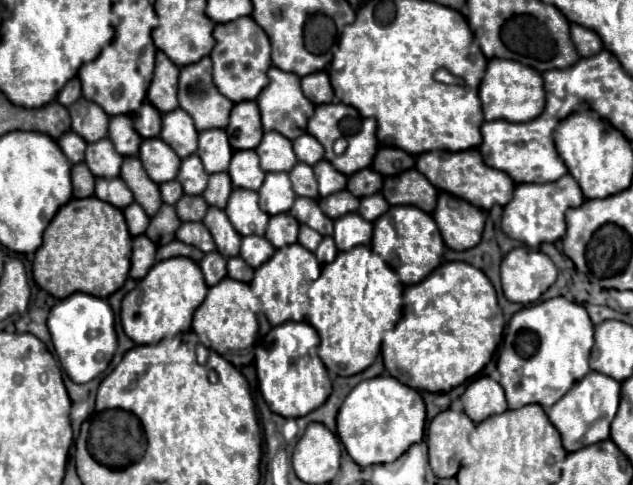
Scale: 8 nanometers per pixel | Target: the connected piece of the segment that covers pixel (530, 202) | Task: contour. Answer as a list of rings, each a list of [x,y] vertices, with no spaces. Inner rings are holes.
[[[564,175],[558,181],[552,183],[522,183],[516,185],[512,201],[504,207],[504,217],[502,217],[502,231],[510,237],[516,239],[528,247],[538,247],[540,243],[554,243],[564,237],[566,233],[566,221],[564,213],[568,207],[578,207],[582,205],[584,195],[578,189],[578,183],[574,177]]]

